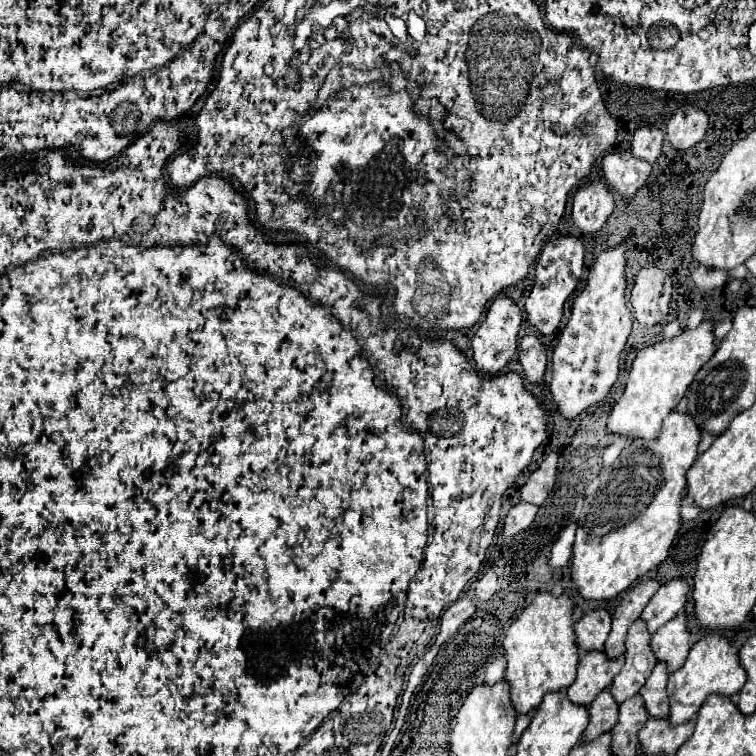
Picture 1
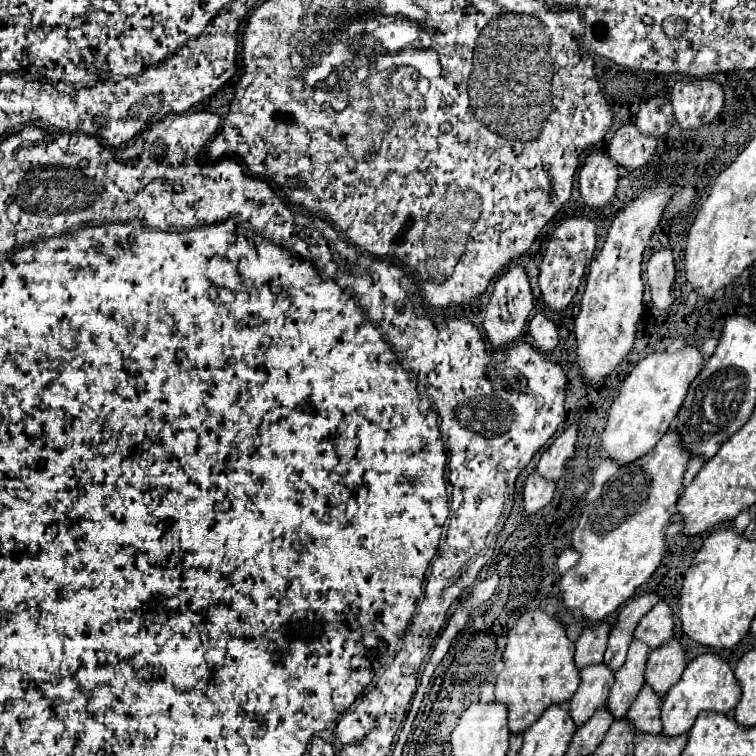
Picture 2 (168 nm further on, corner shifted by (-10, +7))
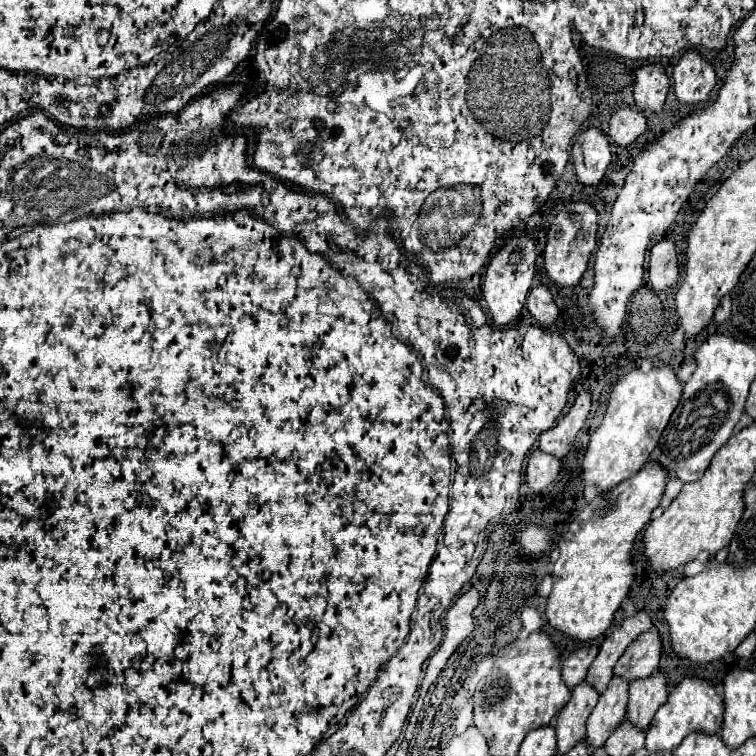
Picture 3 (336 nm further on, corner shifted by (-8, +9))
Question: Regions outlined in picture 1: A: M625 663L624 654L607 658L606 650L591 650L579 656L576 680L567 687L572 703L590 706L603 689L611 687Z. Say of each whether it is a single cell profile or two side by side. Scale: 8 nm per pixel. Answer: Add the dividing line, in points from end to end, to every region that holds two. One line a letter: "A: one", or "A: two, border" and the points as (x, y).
A: one

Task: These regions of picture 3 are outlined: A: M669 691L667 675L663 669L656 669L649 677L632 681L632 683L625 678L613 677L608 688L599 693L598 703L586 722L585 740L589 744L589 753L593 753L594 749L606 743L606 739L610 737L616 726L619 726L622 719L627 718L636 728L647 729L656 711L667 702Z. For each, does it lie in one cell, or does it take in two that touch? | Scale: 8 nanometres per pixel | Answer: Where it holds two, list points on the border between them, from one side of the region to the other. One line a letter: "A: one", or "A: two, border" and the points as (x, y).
A: two, border (631, 683), (628, 686), (626, 717)

